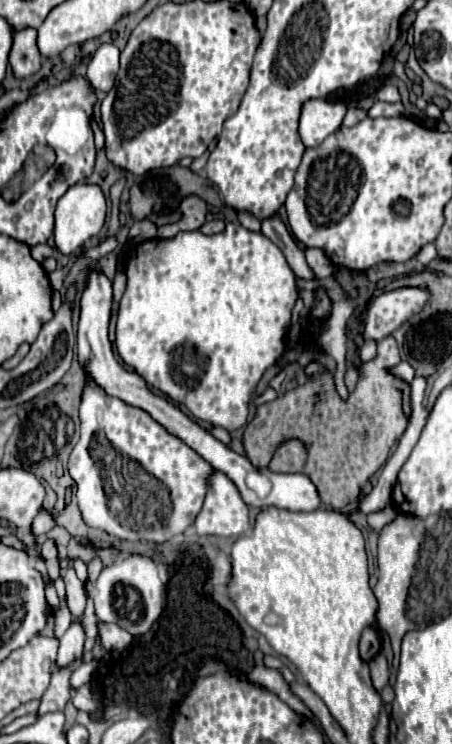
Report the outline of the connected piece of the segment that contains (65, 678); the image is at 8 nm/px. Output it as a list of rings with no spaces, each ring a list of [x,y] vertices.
[[[82,657],[78,661],[74,661],[74,665],[66,665],[66,669],[56,669],[52,673],[52,681],[46,689],[46,693],[40,699],[40,707],[38,707],[38,717],[50,711],[58,711],[62,709],[68,699],[70,699],[70,675],[82,665]]]

